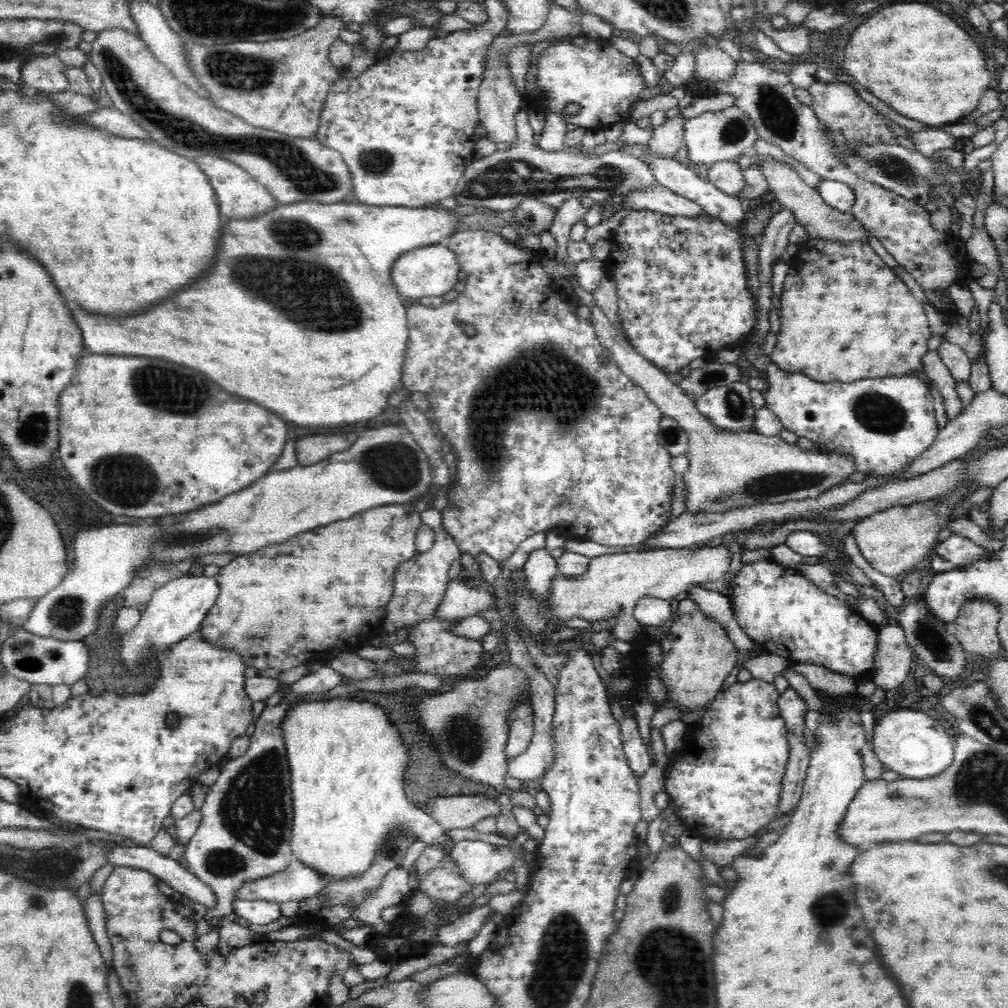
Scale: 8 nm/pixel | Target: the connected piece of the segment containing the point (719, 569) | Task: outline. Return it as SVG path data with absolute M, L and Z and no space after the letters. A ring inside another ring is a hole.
M718 545L712 548L702 550L690 550L690 547L682 548L661 548L650 551L620 552L615 554L604 554L590 559L587 571L579 577L566 577L562 573L556 573L553 576L547 601L540 603L532 597L524 571L514 571L512 573L512 582L514 582L516 595L514 597L513 608L517 616L518 624L526 631L540 637L542 632L550 626L552 622L560 620L562 623L572 620L572 618L585 618L588 621L606 620L608 618L617 618L617 623L612 632L620 640L628 642L634 636L640 634L639 625L634 621L634 608L636 602L644 596L653 596L662 600L669 600L686 591L688 586L698 583L707 583L723 578L726 572L732 568L730 566L730 550L724 545Z

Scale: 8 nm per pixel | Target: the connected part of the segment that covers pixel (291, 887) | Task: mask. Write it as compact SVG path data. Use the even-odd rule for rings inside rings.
M297 859L275 875L266 875L264 879L258 879L255 883L244 884L238 891L237 899L242 900L269 900L274 902L286 902L289 900L300 901L316 896L326 886L334 884L336 880L324 877L322 873L304 865Z

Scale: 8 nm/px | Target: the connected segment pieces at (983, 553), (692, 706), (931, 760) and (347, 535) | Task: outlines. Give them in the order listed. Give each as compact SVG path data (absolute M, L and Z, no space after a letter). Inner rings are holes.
M958 534L950 535L945 541L934 546L937 555L941 556L946 562L952 564L965 565L972 561L989 559L992 552L976 545L972 540Z
M700 610L680 615L680 620L672 623L661 640L661 648L664 660L660 672L663 683L667 684L668 700L684 713L709 708L740 656L723 625L706 618L706 613Z
M898 708L873 718L872 722L875 727L870 748L887 770L894 770L902 777L920 779L938 776L952 764L955 738L946 734L938 718L934 720L920 710Z
M415 502L382 506L371 511L360 512L359 515L352 516L350 519L338 520L336 523L292 536L290 540L286 540L282 544L272 544L272 546L260 548L258 552L236 557L225 566L220 567L219 573L215 576L215 579L219 581L219 598L202 621L199 632L202 632L203 636L206 636L212 644L218 644L220 648L238 650L240 654L243 654L247 665L258 670L276 668L276 670L284 671L309 662L310 657L316 652L336 648L343 654L351 654L354 650L368 645L370 640L377 638L379 633L383 631L385 605L392 598L392 592L394 592L393 577L398 566L402 562L412 559L416 554L415 538L418 528L423 524L420 512L421 506Z

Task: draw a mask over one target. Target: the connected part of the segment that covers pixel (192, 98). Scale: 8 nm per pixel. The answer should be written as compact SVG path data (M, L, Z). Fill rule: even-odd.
M120 27L98 32L89 56L101 74L113 107L138 122L164 148L190 160L202 154L230 160L245 168L281 204L300 201L332 204L350 194L352 174L337 150L324 146L316 137L298 138L252 126L216 107L210 98L198 96L180 82L132 32Z

